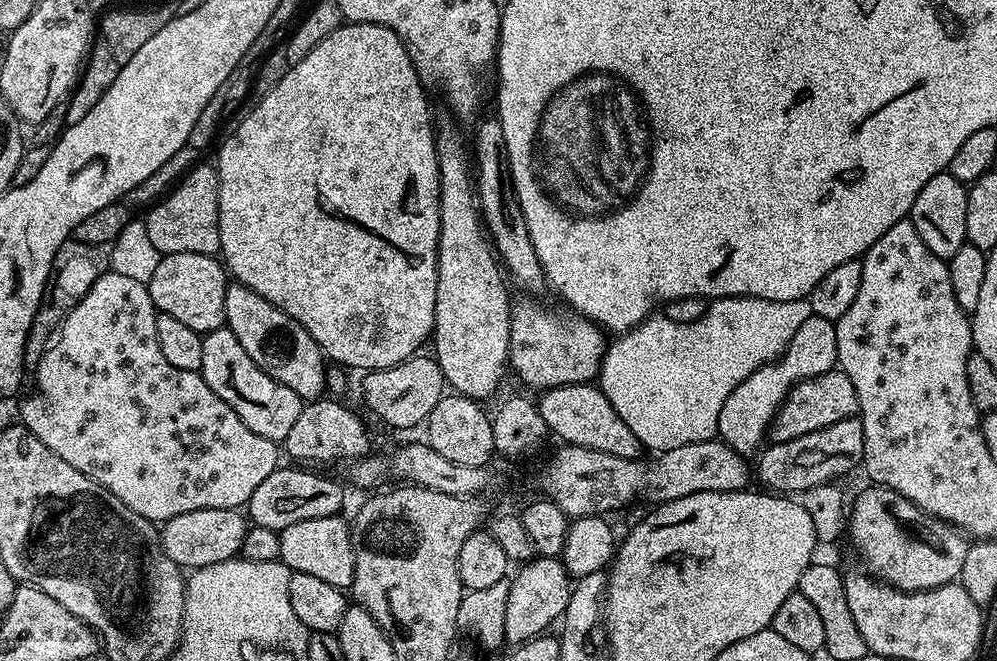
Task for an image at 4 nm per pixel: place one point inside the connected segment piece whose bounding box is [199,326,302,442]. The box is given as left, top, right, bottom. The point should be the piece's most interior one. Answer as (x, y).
(269, 408)

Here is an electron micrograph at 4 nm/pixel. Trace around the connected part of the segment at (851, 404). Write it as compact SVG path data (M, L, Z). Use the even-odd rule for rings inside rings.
M833 370L809 380L802 380L788 391L788 396L770 425L771 443L790 442L794 438L802 438L802 434L834 426L834 422L842 422L842 418L850 418L857 415L857 412L858 394L854 390L854 382L850 382L850 378L846 378L844 372Z

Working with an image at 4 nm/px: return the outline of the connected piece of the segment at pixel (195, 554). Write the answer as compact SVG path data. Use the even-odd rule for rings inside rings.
M211 508L190 510L190 514L178 514L163 521L159 529L160 544L166 554L182 570L195 570L214 562L226 562L240 556L240 547L246 538L249 521L243 511L235 508Z

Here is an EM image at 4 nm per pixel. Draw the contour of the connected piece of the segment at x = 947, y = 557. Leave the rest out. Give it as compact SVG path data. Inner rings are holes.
M868 486L853 504L851 501L846 532L852 535L853 546L864 559L863 567L876 579L904 592L925 592L953 583L962 562L966 562L969 541L965 533L909 504L902 494L889 488Z

